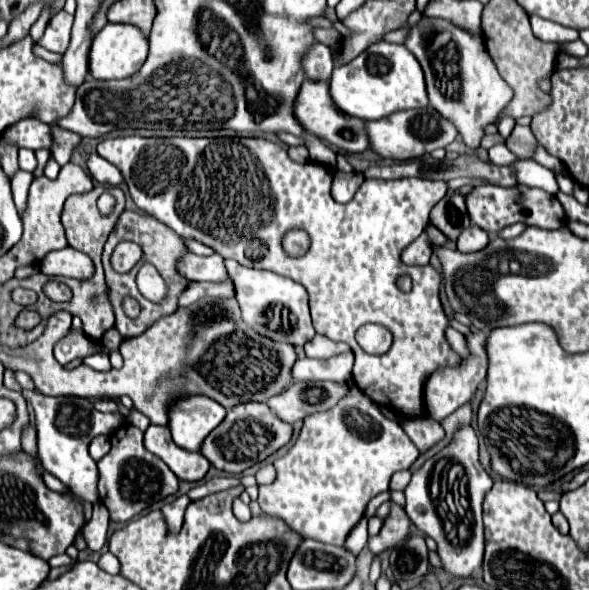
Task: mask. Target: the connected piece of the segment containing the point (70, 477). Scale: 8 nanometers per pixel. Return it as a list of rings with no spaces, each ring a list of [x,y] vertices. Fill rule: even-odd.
[[[24,390],[24,398],[32,404],[36,414],[36,430],[38,430],[38,454],[44,470],[60,478],[66,488],[80,498],[82,502],[98,502],[98,468],[92,456],[88,454],[88,446],[94,436],[110,436],[122,425],[123,417],[119,414],[98,412],[90,400],[80,398],[50,398],[38,394],[34,390]]]

